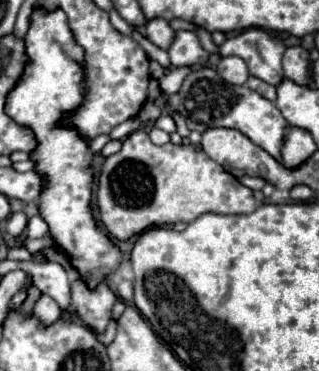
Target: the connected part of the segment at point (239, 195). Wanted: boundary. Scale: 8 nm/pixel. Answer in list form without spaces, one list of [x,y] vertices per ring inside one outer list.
[[[137,130],[127,140],[123,140],[123,148],[117,154],[105,160],[101,174],[99,174],[99,184],[97,184],[97,208],[99,208],[99,220],[103,222],[105,230],[115,240],[123,242],[155,226],[191,222],[205,212],[249,214],[257,208],[257,204],[255,204],[253,192],[241,186],[235,176],[225,172],[205,152],[197,152],[193,146],[175,146],[171,142],[163,146],[155,146],[149,140],[147,132]]]

